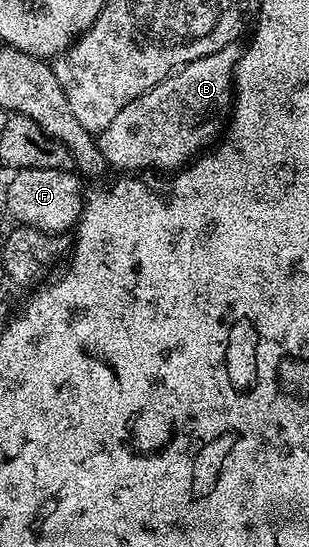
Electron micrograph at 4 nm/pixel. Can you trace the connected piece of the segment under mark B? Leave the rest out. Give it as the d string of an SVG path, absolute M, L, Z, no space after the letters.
M229 43L223 49L207 57L199 57L186 67L168 75L162 83L155 85L143 97L135 97L131 105L122 111L97 136L97 148L103 153L110 168L118 167L121 173L173 173L190 164L198 155L210 150L220 140L223 128L231 114L233 105L233 70L241 56L242 48Z

